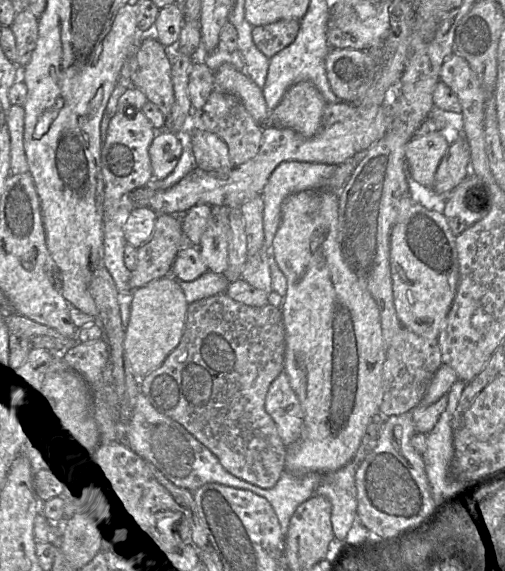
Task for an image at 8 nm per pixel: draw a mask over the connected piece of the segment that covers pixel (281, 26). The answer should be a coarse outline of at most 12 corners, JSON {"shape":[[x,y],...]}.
{"shape":[[300,20],[253,27],[256,47],[270,59],[295,40]]}

